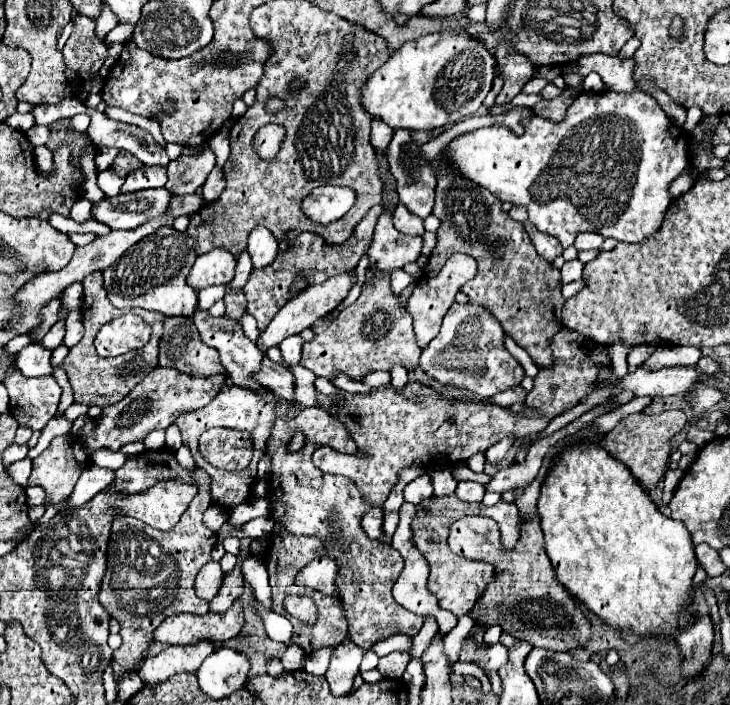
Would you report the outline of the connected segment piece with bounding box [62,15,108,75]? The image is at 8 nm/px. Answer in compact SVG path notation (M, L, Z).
M76 15L72 35L62 51L66 67L78 75L84 75L88 73L92 63L96 59L106 57L106 53L108 53L106 43L94 37L94 21L90 17Z

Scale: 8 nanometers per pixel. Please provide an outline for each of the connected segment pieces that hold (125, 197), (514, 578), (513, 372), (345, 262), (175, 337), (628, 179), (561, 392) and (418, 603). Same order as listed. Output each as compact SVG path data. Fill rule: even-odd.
M164 187L104 197L100 203L92 203L90 215L110 229L132 229L156 215L162 215L170 197L172 193Z
M532 515L520 519L520 539L516 547L504 549L500 541L500 529L490 517L462 517L450 527L448 545L455 554L466 559L494 565L494 581L488 583L482 597L468 611L478 627L500 625L502 631L516 639L530 641L534 647L548 651L574 651L582 649L590 641L590 621L584 617L580 607L568 589L556 579L550 559L544 551L544 533L540 517Z
M454 303L448 309L438 337L422 349L420 367L430 379L446 387L458 387L482 397L492 397L516 387L524 379L522 365L504 347L504 331L500 323L486 307L476 303Z
M374 205L360 219L360 223L354 227L352 235L342 245L328 245L328 243L324 243L324 239L320 239L314 233L300 233L298 237L294 237L290 241L284 241L280 245L278 257L272 263L272 267L266 267L266 271L252 271L250 279L244 287L244 297L246 297L246 303L248 303L246 311L250 315L254 315L256 321L258 321L258 331L264 331L268 327L268 323L272 321L272 317L294 297L292 295L294 293L292 283L298 275L304 277L310 285L316 285L316 283L322 283L322 281L326 281L334 275L356 269L360 257L368 251L368 247L372 243L374 227L376 227L376 221L378 221L380 213L382 213L382 207Z
M190 317L166 319L164 337L160 339L158 365L196 377L226 373L218 359L218 351L200 343L200 335L196 335L196 325Z
M642 91L582 93L574 99L562 123L550 123L532 115L522 121L522 127L522 135L514 135L504 125L476 129L452 139L442 155L452 161L460 175L486 187L500 201L526 207L530 223L556 237L564 249L582 231L594 231L622 243L640 243L660 229L664 213L672 203L670 185L688 169L690 147L686 129L676 129L650 95Z
M562 327L554 337L552 337L552 353L556 355L556 363L552 369L540 369L536 379L534 379L534 389L530 391L528 399L526 399L526 409L520 413L512 413L510 409L502 409L496 405L488 405L488 403L456 403L456 399L452 397L442 397L436 391L432 391L430 387L424 387L420 383L408 383L406 389L400 393L398 389L394 389L392 385L384 387L384 389L372 389L370 395L332 395L326 397L322 393L318 393L320 399L320 407L328 409L330 415L338 415L340 421L348 427L352 439L356 441L356 445L368 453L366 459L356 457L356 455L340 455L336 451L332 451L330 447L324 449L316 449L314 451L314 463L320 471L324 473L334 473L334 475L346 475L348 479L352 479L356 483L356 487L360 489L360 493L368 499L368 503L372 505L382 505L386 501L386 497L390 495L392 487L398 481L398 471L404 467L410 467L416 459L422 461L422 465L426 469L432 467L452 467L454 463L472 457L474 453L486 451L490 445L498 443L504 437L534 437L536 433L540 433L554 417L558 417L562 411L582 403L586 399L588 393L594 391L598 379L600 379L600 367L606 367L612 363L610 359L610 351L606 345L594 343L592 339L580 335L578 331L566 329ZM448 415L456 417L454 423L448 423Z
M402 505L402 515L400 515L400 523L398 523L398 533L394 533L392 537L392 547L404 557L404 569L398 577L398 581L394 583L394 599L396 603L400 603L404 609L420 615L420 617L434 617L438 623L438 631L440 633L448 633L450 629L456 627L458 619L456 615L440 609L440 605L436 603L436 597L426 589L426 579L428 579L428 565L424 563L424 559L420 559L420 551L416 551L416 547L412 547L412 515L416 513L414 505Z

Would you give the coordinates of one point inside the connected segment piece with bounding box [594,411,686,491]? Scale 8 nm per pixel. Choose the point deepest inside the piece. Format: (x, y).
(642, 442)

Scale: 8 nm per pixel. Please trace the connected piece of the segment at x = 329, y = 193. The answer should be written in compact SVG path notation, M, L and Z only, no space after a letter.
M318 187L304 197L302 213L318 225L328 225L348 213L354 201L356 193L350 187Z

